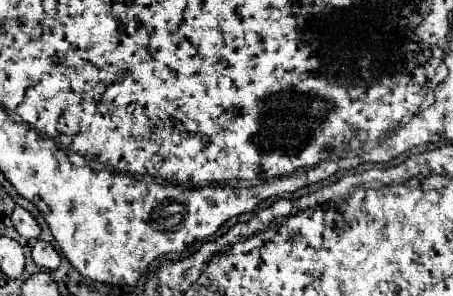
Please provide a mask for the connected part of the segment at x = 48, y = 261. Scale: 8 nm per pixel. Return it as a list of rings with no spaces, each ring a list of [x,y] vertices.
[[[38,240],[32,248],[32,258],[34,262],[40,266],[40,268],[46,268],[46,270],[56,270],[60,266],[60,256],[58,252],[52,248],[50,242],[44,242],[44,240]]]

